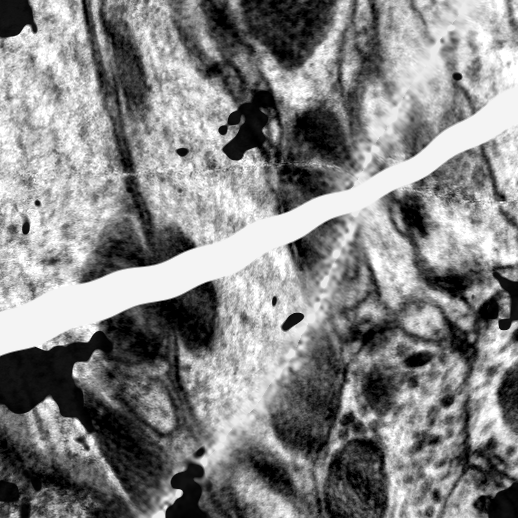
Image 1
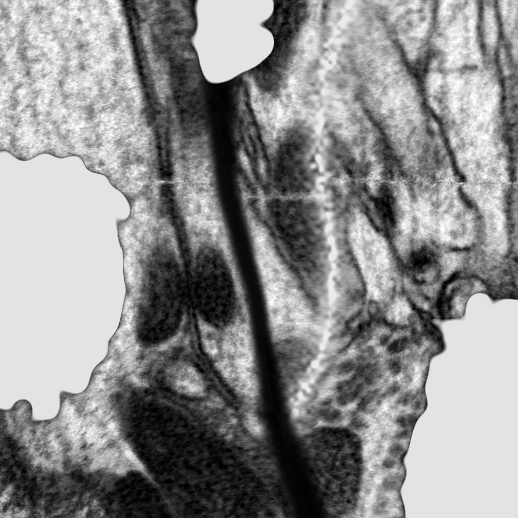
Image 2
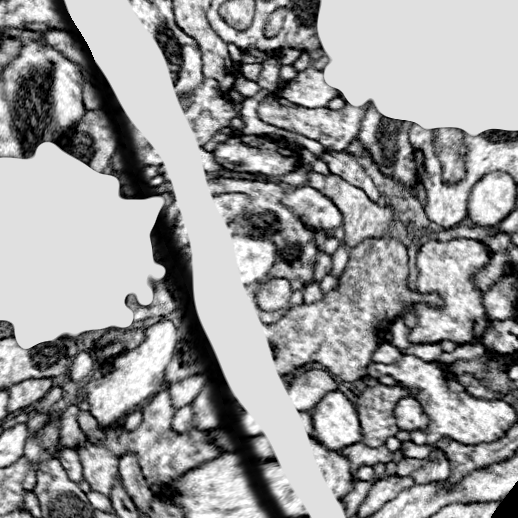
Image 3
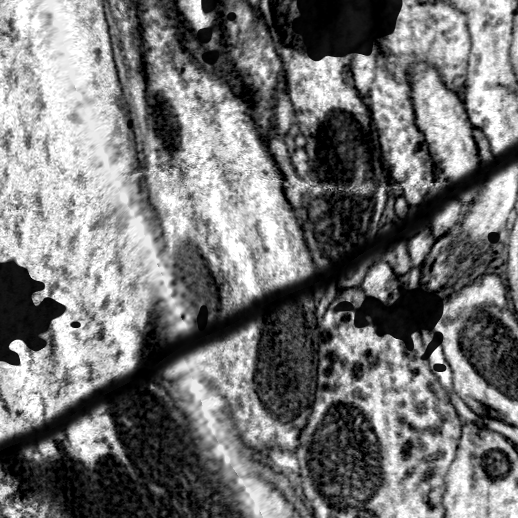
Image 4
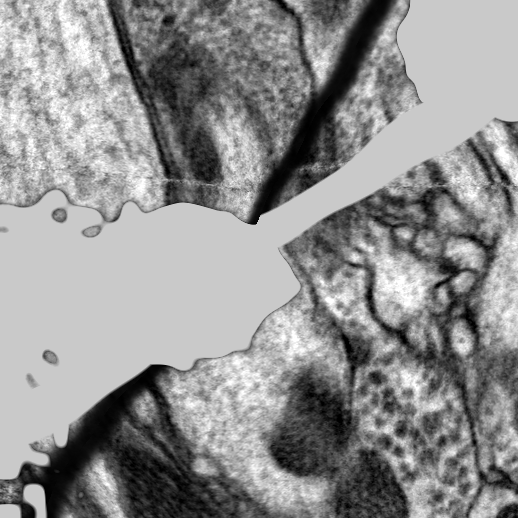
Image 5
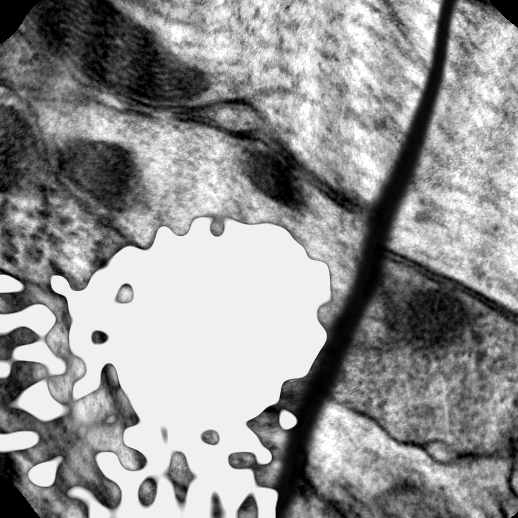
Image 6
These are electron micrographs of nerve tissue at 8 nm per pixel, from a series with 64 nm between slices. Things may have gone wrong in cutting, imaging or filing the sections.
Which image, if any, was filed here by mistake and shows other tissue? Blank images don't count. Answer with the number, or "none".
3

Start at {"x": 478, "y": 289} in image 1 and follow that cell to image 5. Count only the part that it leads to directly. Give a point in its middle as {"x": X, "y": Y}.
{"x": 403, "y": 282}

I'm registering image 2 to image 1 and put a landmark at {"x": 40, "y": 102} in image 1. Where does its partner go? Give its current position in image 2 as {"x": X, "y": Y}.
{"x": 69, "y": 118}

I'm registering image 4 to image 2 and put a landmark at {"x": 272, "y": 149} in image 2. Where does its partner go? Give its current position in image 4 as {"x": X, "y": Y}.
{"x": 311, "y": 138}

